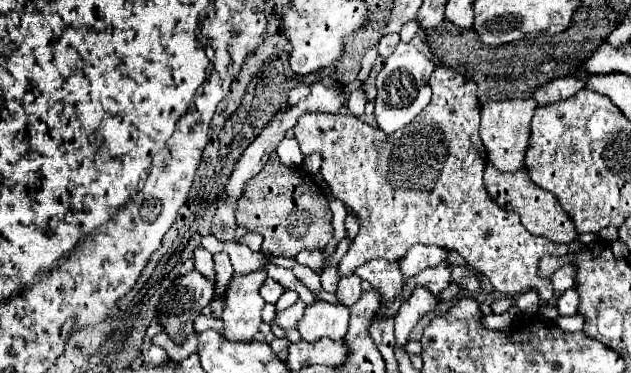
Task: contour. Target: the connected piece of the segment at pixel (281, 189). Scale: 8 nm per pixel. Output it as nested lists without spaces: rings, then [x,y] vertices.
[[[273,152],[263,170],[245,184],[235,212],[237,224],[263,236],[263,250],[273,256],[295,258],[301,250],[323,250],[333,238],[333,214],[319,184],[301,168],[287,168]]]

